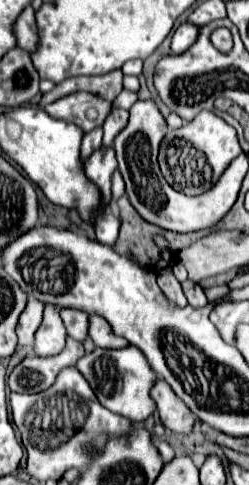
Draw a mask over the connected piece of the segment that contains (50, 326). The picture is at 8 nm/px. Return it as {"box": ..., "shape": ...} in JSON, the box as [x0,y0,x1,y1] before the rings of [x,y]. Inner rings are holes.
{"box":[33,304,65,356],"shape":[[[45,304],[45,314],[39,330],[35,332],[35,346],[33,352],[37,356],[53,356],[65,348],[65,326],[59,314],[55,314],[53,304]]]}

